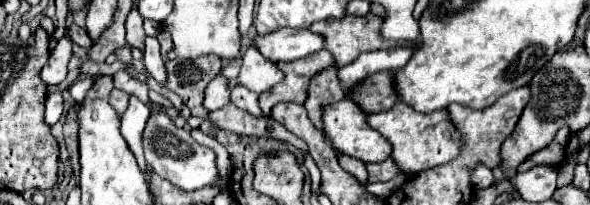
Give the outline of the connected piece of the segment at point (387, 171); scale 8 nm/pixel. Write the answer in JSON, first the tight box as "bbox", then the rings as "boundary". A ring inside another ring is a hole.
{"bbox":[367,158,399,182],"boundary":[[[387,158],[385,162],[377,162],[377,164],[367,164],[367,174],[369,174],[369,182],[387,182],[391,180],[399,168],[395,168],[395,164],[391,164],[391,158]]]}

